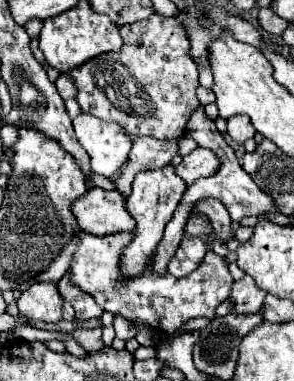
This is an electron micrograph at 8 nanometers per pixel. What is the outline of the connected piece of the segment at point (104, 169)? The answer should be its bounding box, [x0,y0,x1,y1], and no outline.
[72,114,132,178]

